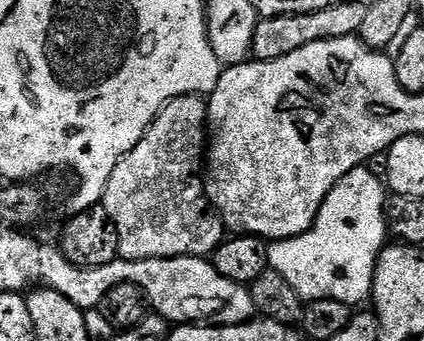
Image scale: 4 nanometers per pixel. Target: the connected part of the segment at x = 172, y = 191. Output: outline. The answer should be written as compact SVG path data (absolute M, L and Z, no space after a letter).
M201 96L178 97L162 109L144 139L132 149L108 179L101 204L118 228L118 255L124 261L157 257L206 257L224 240L224 222L209 196L204 180L204 158L208 153L208 105Z

